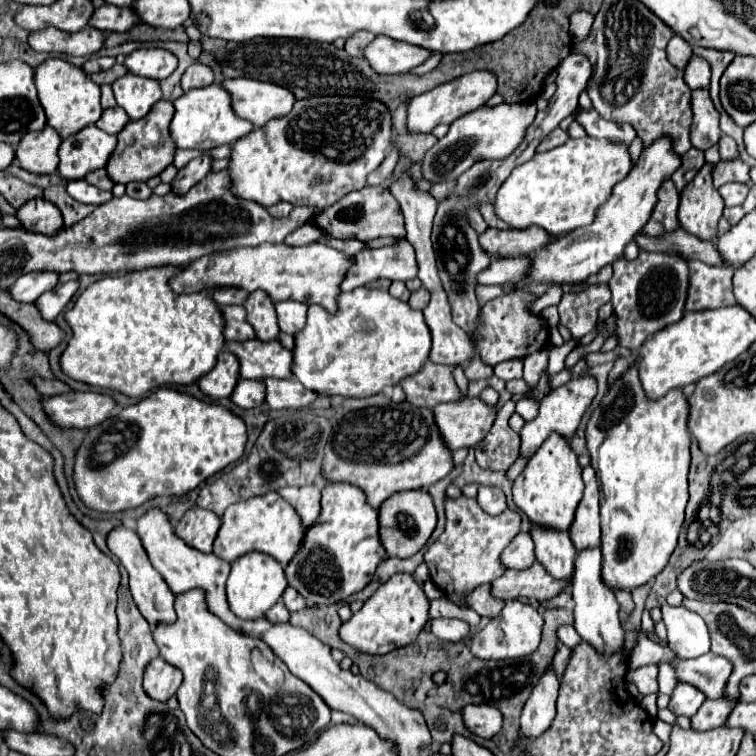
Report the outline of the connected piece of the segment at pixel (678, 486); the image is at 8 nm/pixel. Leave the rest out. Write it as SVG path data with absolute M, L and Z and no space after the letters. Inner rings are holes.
M630 367L620 379L616 379L592 413L586 427L586 449L590 451L592 467L600 481L600 527L602 527L602 581L612 591L632 591L652 581L668 563L680 527L684 523L684 507L688 503L688 467L690 467L690 433L686 427L688 399L680 389L670 391L664 399L650 401L640 391L636 379L636 367Z

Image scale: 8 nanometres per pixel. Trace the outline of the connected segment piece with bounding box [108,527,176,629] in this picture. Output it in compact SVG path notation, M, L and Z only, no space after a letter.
M116 527L108 535L108 547L120 559L120 563L126 567L126 571L130 575L130 593L134 597L136 607L140 609L140 613L148 621L148 625L154 629L160 623L174 623L176 621L174 595L172 595L172 591L168 591L168 585L164 583L164 579L160 579L160 573L152 567L138 533L128 527Z

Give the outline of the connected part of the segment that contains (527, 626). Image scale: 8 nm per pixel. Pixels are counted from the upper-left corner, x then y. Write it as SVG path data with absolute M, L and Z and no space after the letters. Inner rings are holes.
M506 601L500 615L496 615L482 631L478 631L472 637L470 651L478 659L514 659L514 657L530 655L532 651L536 651L540 643L542 623L544 623L542 615L534 607L522 601Z

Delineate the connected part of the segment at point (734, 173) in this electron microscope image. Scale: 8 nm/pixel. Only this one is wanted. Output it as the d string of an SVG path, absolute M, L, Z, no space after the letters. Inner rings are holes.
M736 157L736 159L730 159L730 161L718 161L712 169L712 179L714 179L714 187L722 187L724 183L730 183L730 181L738 181L738 183L748 183L750 177L748 177L748 165Z

